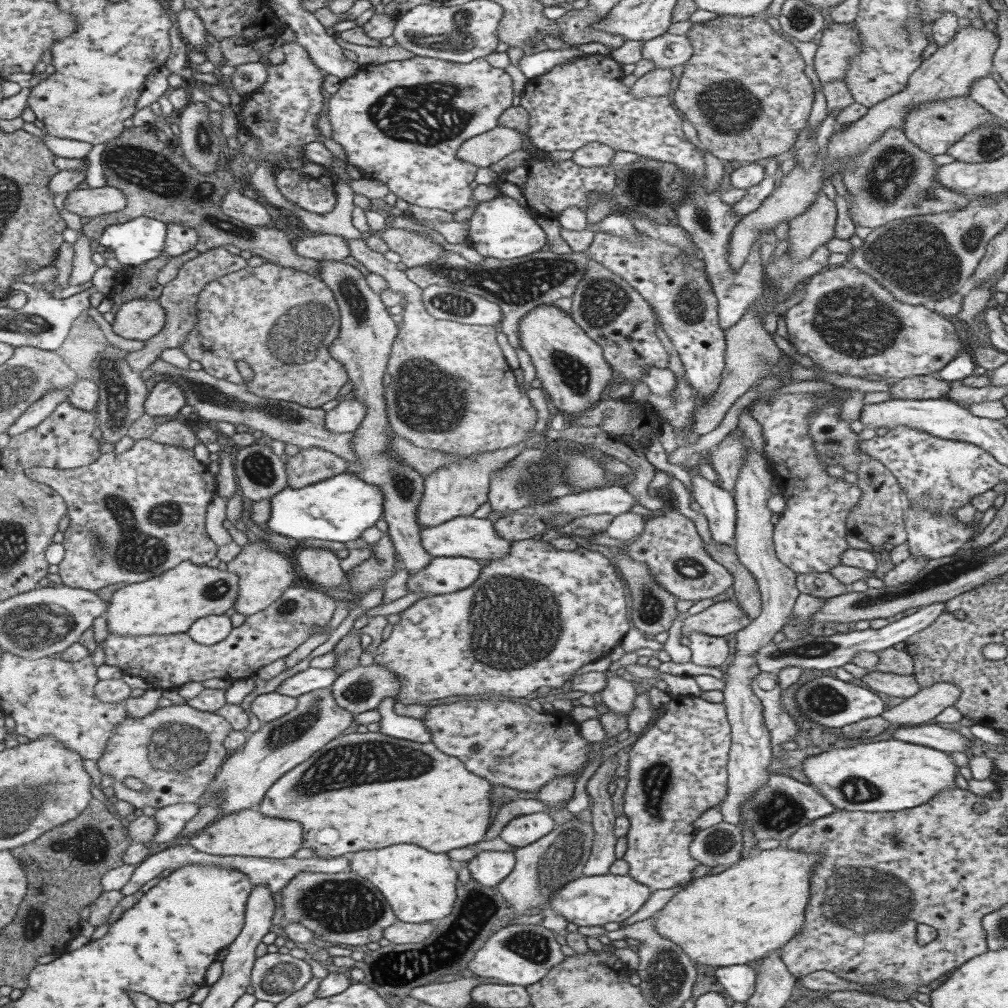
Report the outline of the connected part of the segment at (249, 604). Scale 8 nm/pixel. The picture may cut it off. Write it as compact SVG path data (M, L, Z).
M251 541L247 546L240 548L240 552L227 563L227 572L237 575L237 599L232 604L234 612L243 614L246 618L267 608L280 595L291 588L299 580L291 567L291 562L287 556L273 552L265 546L264 542Z

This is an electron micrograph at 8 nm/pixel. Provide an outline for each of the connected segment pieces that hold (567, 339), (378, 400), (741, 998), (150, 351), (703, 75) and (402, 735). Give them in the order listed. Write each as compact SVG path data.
M553 303L540 305L529 310L518 322L520 346L530 356L531 364L535 369L534 378L539 380L540 388L545 393L550 407L575 416L601 400L601 394L611 378L612 368L603 358L601 347L594 340L591 340L580 326L574 323L570 314L561 312Z
M335 260L317 262L314 275L323 281L332 292L339 312L339 332L330 342L328 351L331 358L345 369L351 394L365 407L365 416L354 430L350 440L352 453L356 462L350 463L350 470L365 483L374 484L382 492L383 518L387 523L387 533L392 548L408 576L419 573L429 565L434 556L427 555L419 543L420 528L415 522L415 509L423 490L423 476L415 469L404 465L399 459L392 457L388 451L390 444L390 428L388 426L384 387L381 385L385 374L386 362L389 360L392 344L398 327L397 319L388 315L380 296L373 293L365 283L364 275L349 263Z
M745 964L717 967L714 975L732 1002L745 1004L755 991L755 971Z
M223 247L212 248L211 250L198 253L195 258L182 264L171 282L162 285L160 297L156 300L163 311L165 311L165 321L162 329L148 338L146 345L140 350L128 352L124 356L126 363L135 372L141 372L153 361L157 360L159 352L164 348L179 348L186 339L187 333L193 328L197 317L195 317L196 300L199 291L212 280L217 280L233 271L240 271L246 266L245 259L239 255L233 255L223 249Z
M757 14L751 16L731 16L723 15L722 17L714 17L708 21L694 22L691 25L691 29L684 35L691 43L691 49L693 54L691 58L683 64L683 72L679 76L679 82L675 90L671 90L669 100L673 101L673 104L677 107L677 110L685 116L687 122L693 126L697 133L697 138L701 142L701 146L710 152L713 156L717 157L721 161L737 160L740 163L755 163L757 161L764 162L766 159L784 154L787 150L792 148L796 141L796 134L806 124L807 117L811 111L811 105L813 102L813 89L809 78L805 76L805 64L797 50L773 32L771 26Z
M384 698L380 700L375 708L381 719L379 732L395 738L405 739L413 742L429 742L431 733L426 729L421 719L400 716L392 711L395 699Z

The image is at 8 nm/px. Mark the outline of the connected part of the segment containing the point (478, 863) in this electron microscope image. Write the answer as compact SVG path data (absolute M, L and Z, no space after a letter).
M479 851L467 861L467 872L481 886L496 886L514 867L512 851Z

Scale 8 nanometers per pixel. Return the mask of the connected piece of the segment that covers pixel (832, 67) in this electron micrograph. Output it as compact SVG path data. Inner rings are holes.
M828 21L818 34L813 70L821 84L842 81L849 59L859 54L859 38L851 32L851 23Z

